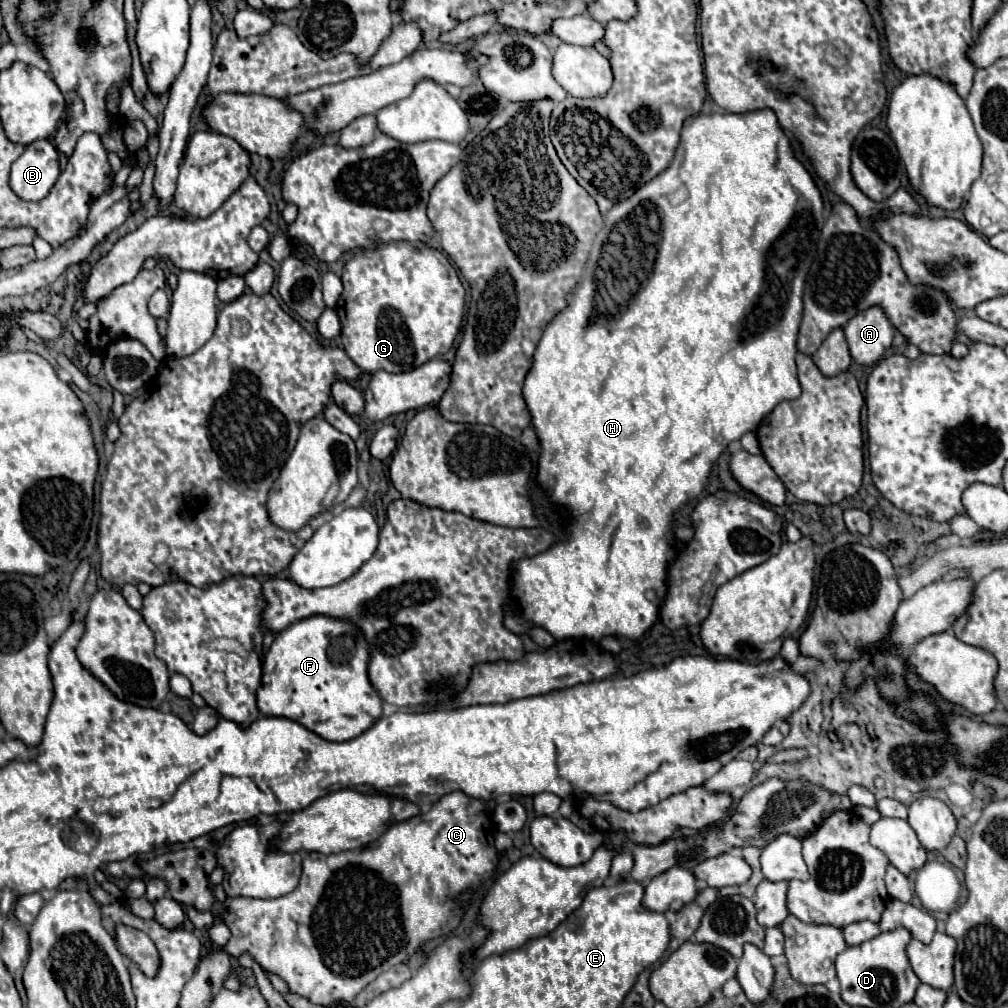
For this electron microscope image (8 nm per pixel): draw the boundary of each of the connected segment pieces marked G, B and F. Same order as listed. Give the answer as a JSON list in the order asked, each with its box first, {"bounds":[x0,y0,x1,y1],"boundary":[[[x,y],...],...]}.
[{"bounds":[336,240,466,374],"boundary":[[[400,240],[400,242],[390,242],[390,244],[382,244],[382,246],[374,246],[374,248],[364,248],[364,250],[356,252],[356,254],[344,264],[344,268],[342,268],[342,284],[344,284],[344,292],[342,292],[342,296],[340,296],[340,300],[338,300],[338,304],[336,304],[336,314],[338,314],[340,324],[342,324],[342,344],[344,344],[346,354],[350,356],[350,360],[352,360],[358,368],[362,368],[364,372],[368,372],[368,374],[374,374],[374,372],[378,372],[378,370],[396,372],[396,374],[398,374],[398,372],[408,372],[408,370],[412,370],[412,368],[418,368],[418,366],[422,366],[424,362],[446,354],[446,352],[452,348],[452,344],[454,344],[454,340],[456,340],[456,336],[458,336],[458,332],[460,332],[460,324],[462,324],[462,316],[464,316],[464,296],[466,296],[464,286],[462,286],[462,282],[460,282],[460,278],[458,278],[458,274],[456,274],[456,270],[454,270],[454,268],[450,266],[450,262],[446,260],[446,256],[444,256],[442,252],[430,248],[430,246],[416,248],[414,244]]]},{"bounds":[10,140,60,200],"boundary":[[[36,140],[12,164],[10,186],[22,200],[42,200],[60,174],[60,152],[50,140]]]},{"bounds":[258,614,382,740],"boundary":[[[322,614],[298,620],[286,630],[278,632],[268,650],[268,656],[264,660],[262,686],[258,690],[258,708],[264,716],[286,716],[290,720],[296,720],[318,736],[324,736],[324,740],[352,740],[352,736],[360,736],[360,732],[368,730],[382,716],[382,698],[370,684],[368,660],[370,650],[364,632],[350,620],[330,618]]]}]

